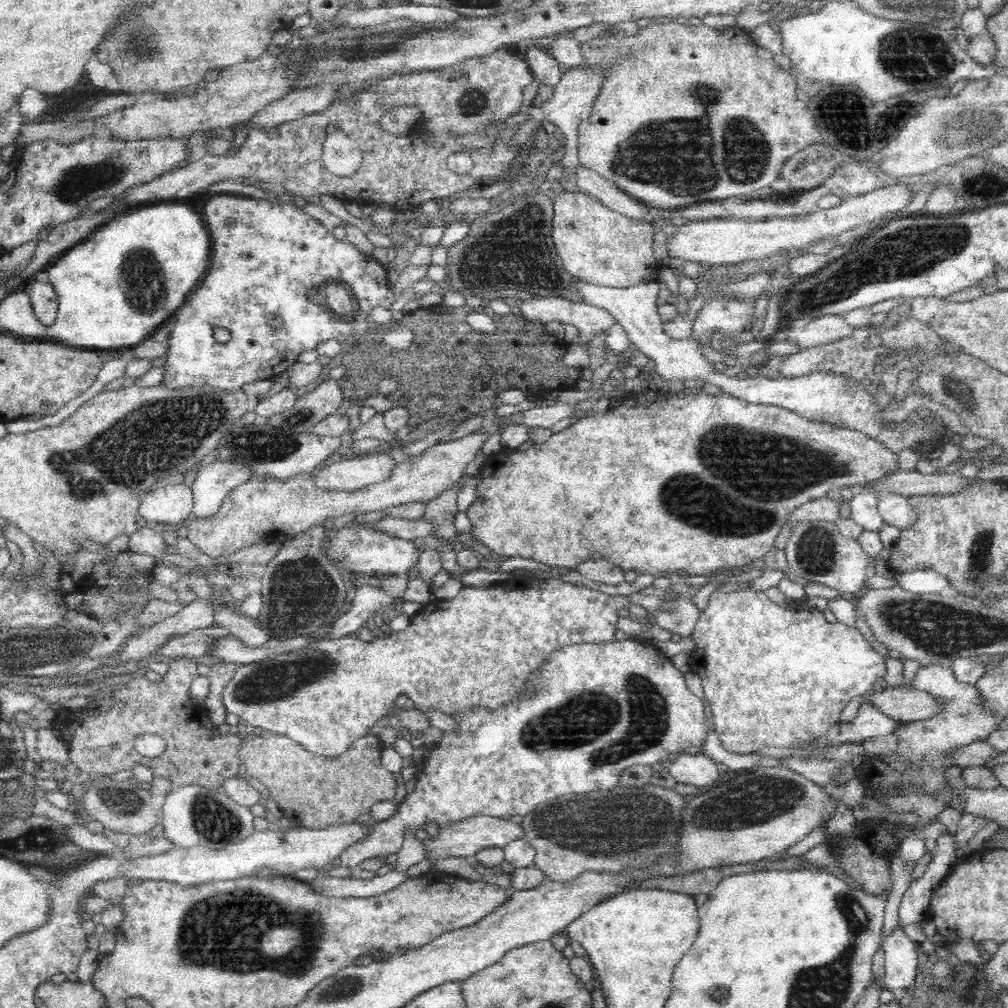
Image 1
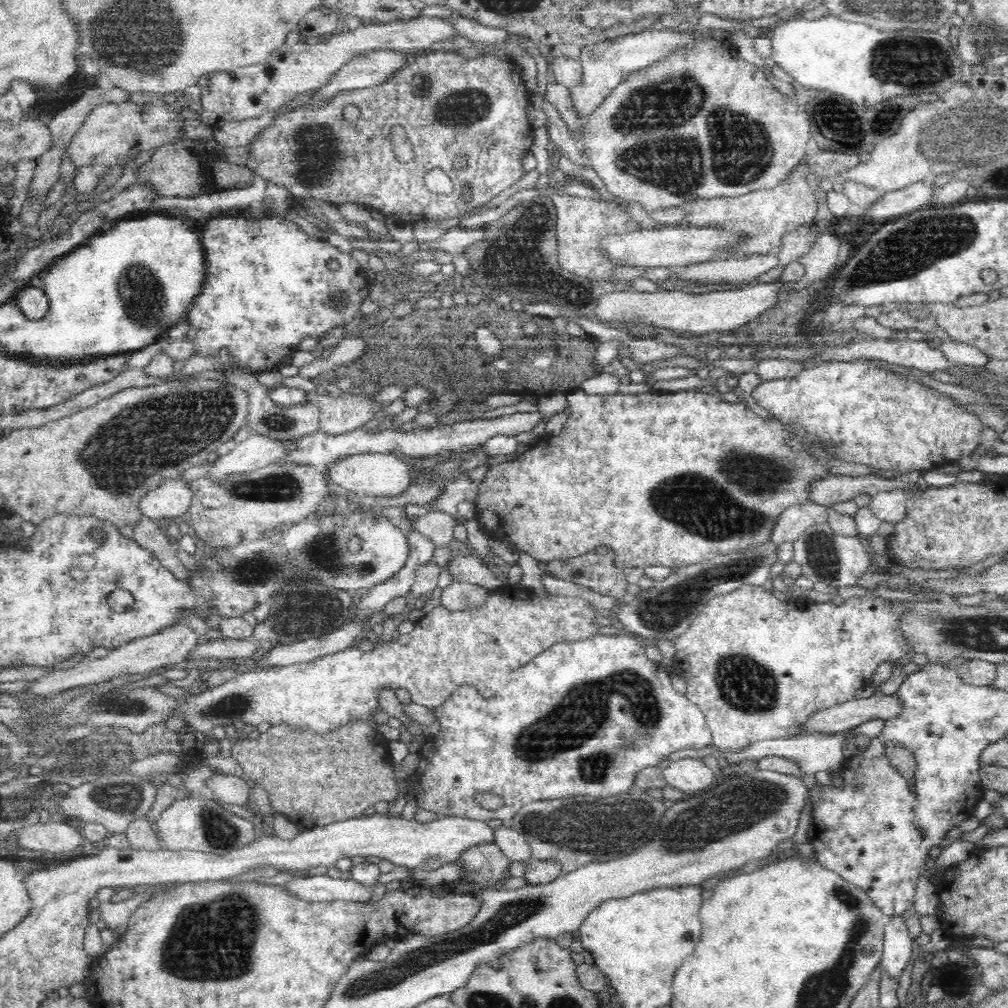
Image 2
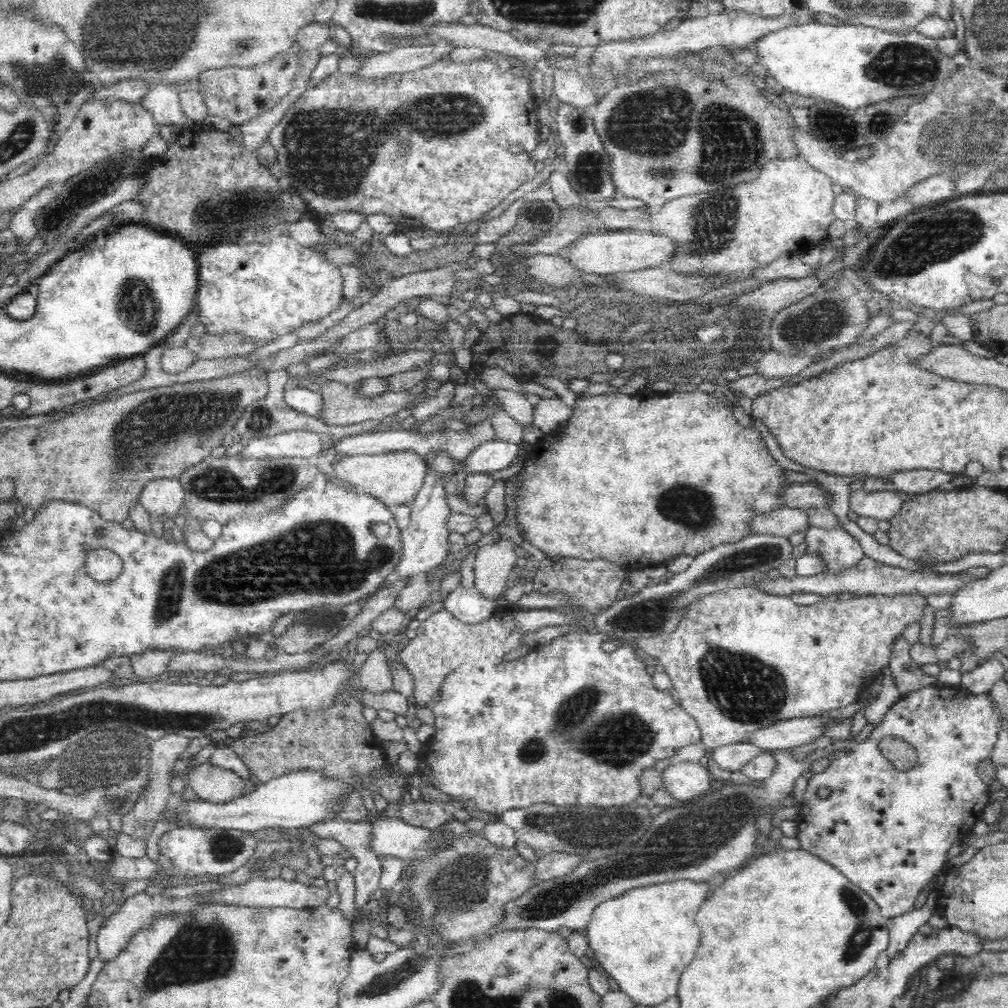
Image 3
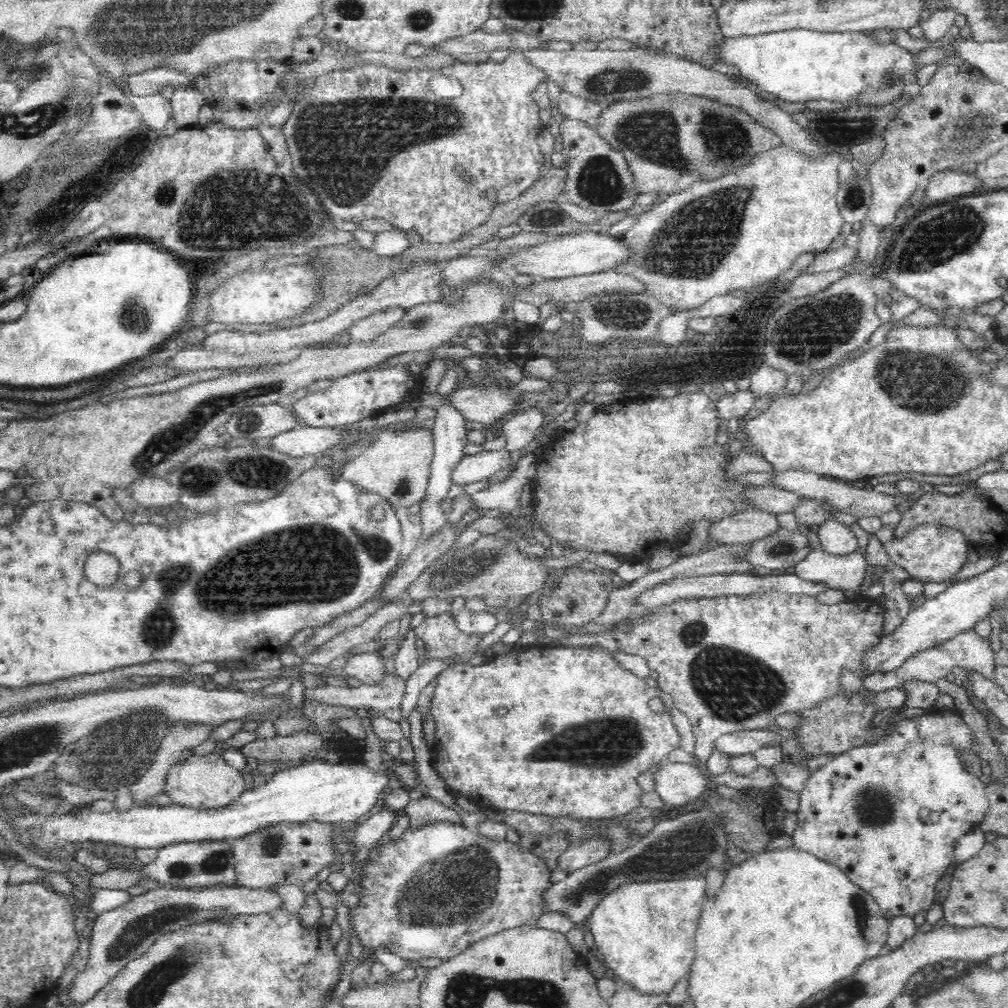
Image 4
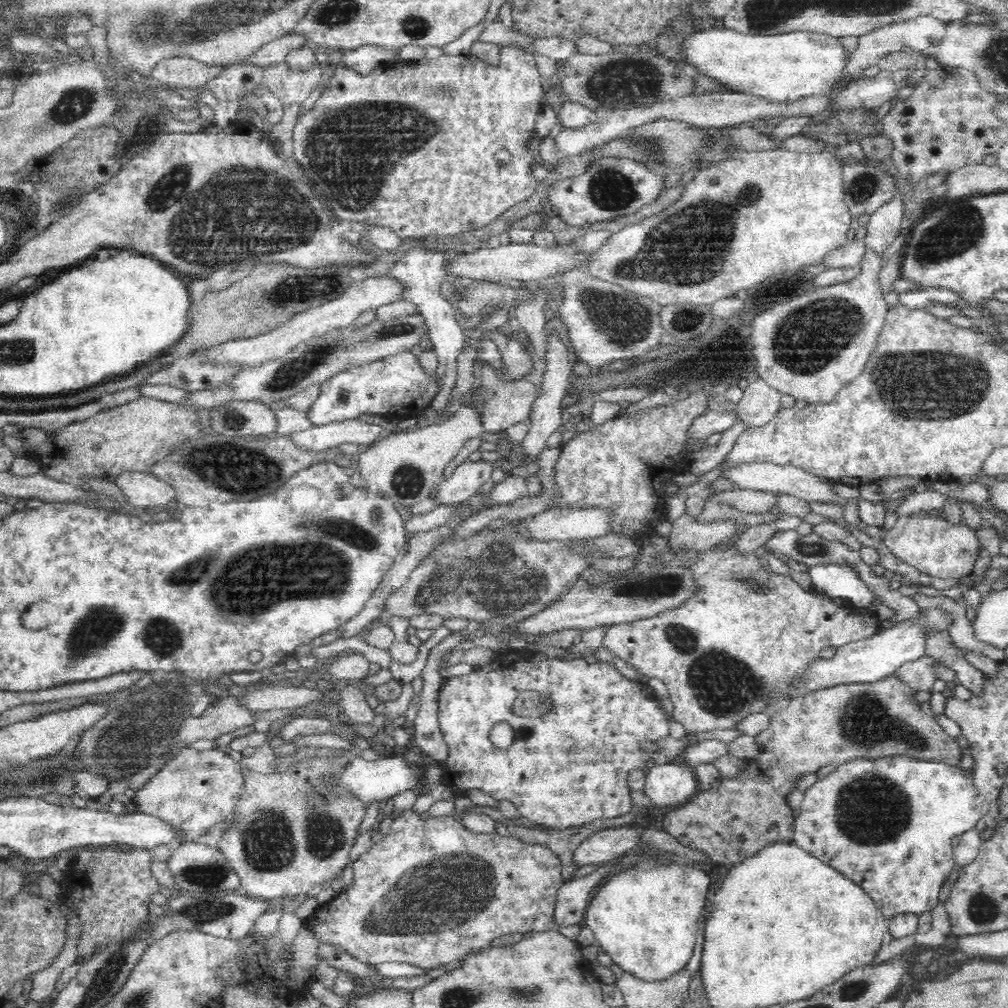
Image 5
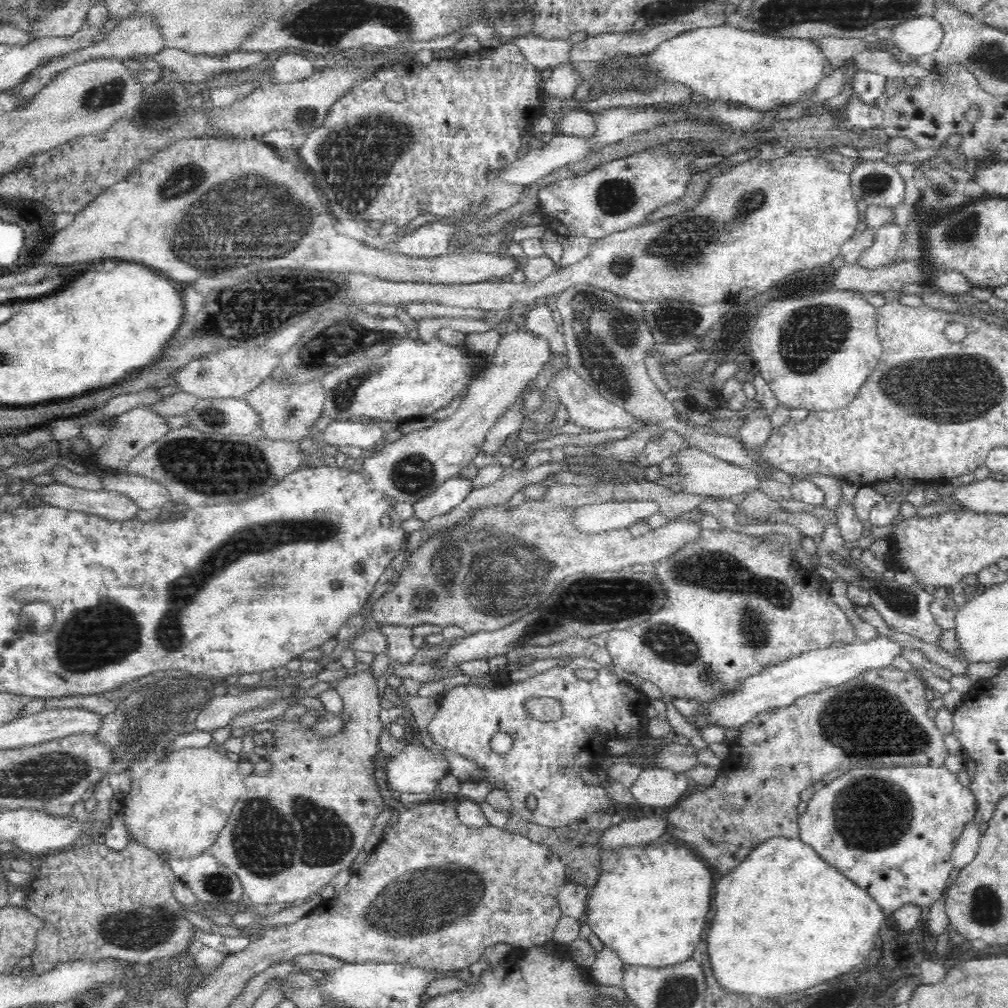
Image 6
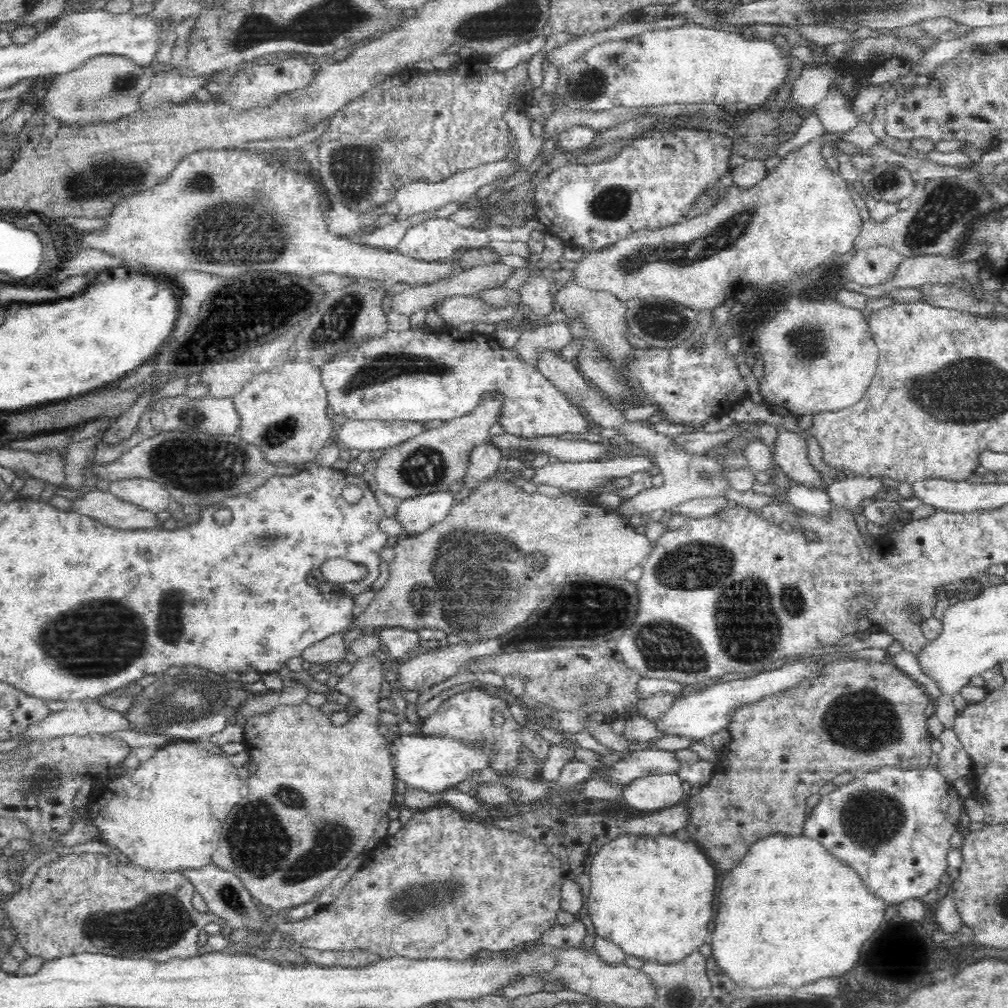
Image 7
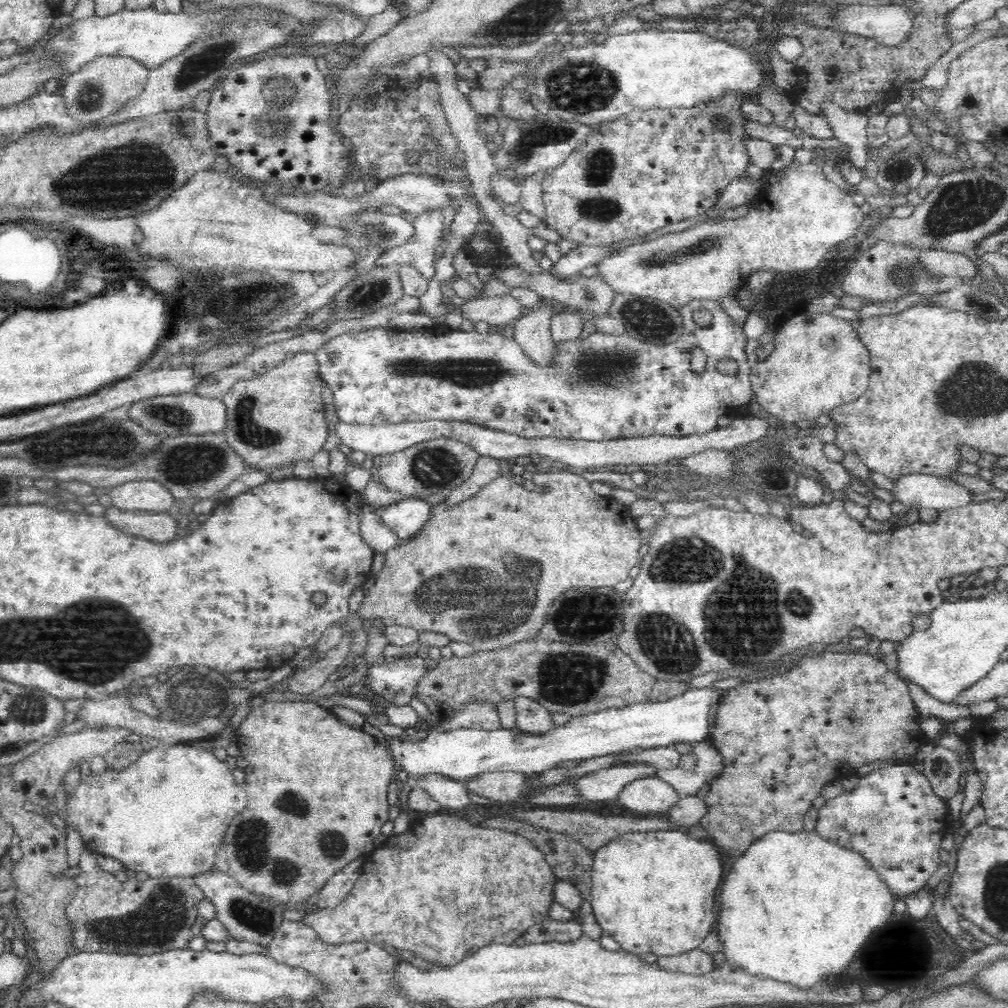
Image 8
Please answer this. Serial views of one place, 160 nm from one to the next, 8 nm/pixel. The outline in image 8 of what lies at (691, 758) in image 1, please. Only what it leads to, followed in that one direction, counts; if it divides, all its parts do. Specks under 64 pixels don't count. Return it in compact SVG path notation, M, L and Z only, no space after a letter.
M656 776L636 778L628 782L617 796L616 807L622 811L640 813L669 811L678 801L680 795L670 784Z

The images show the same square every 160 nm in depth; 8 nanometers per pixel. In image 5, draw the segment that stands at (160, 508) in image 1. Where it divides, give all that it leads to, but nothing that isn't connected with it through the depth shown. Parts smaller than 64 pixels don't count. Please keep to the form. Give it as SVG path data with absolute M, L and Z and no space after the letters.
M126 471L111 479L132 506L169 507L175 501L175 490L158 477L146 472Z

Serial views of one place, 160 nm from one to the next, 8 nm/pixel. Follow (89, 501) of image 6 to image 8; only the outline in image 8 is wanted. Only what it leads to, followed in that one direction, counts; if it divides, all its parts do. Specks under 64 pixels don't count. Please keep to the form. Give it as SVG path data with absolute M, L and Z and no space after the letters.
M110 507L105 516L110 524L135 538L158 545L180 540L178 523L167 512L129 513Z

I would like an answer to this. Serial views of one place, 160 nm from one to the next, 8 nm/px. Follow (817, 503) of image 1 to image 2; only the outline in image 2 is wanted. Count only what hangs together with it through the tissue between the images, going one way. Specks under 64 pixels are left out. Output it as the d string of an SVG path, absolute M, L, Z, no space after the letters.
M812 503L788 506L776 518L770 539L776 544L794 542L802 532L814 524L826 523L826 507Z

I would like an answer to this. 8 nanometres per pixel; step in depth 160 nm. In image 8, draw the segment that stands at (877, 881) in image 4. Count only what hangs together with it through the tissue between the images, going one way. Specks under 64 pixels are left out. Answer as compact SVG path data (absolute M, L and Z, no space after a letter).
M893 764L860 777L851 792L827 801L820 808L820 820L815 831L825 839L860 851L872 866L879 870L881 877L890 885L893 892L902 898L925 888L928 879L938 868L941 863L938 854L941 850L940 841L949 824L952 823L948 817L947 807L938 801L936 795L932 795L932 789L924 775L912 765Z

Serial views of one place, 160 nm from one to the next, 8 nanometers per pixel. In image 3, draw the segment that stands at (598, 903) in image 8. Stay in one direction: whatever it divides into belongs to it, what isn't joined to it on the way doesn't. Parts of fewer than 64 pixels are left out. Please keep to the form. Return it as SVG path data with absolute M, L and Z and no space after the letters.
M686 879L650 886L640 886L632 890L626 890L624 894L620 894L620 896L616 896L616 898L602 902L594 909L594 912L589 918L590 922L588 922L584 930L589 938L589 948L594 951L596 960L600 962L603 969L608 972L608 976L614 978L619 984L619 989L628 994L628 996L633 998L636 1002L639 1002L639 1004L646 1006L657 1005L664 1002L667 998L670 998L672 994L677 993L682 973L687 969L686 966L692 962L692 958L694 958L694 954L696 954L696 950L698 950L698 946L700 946L700 929L696 926L696 922L694 922L694 920L696 920L694 914L696 914L696 912L700 910L700 906L706 902L706 898L708 898L708 889L708 883L705 881L696 882Z

